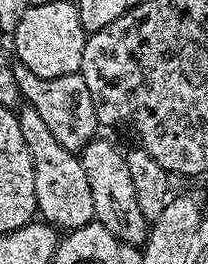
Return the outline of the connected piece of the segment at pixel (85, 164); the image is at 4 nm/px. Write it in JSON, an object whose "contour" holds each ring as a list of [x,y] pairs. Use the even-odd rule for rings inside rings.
{"contour":[[[94,139],[87,142],[79,154],[81,166],[87,174],[87,184],[91,187],[91,199],[95,202],[93,216],[103,227],[107,227],[107,231],[111,231],[111,235],[115,235],[118,243],[144,246],[145,240],[149,237],[151,223],[143,215],[143,211],[139,211],[139,199],[135,199],[135,187],[131,184],[131,170],[127,168],[125,153],[122,150],[117,150],[111,142],[101,140]]]}

